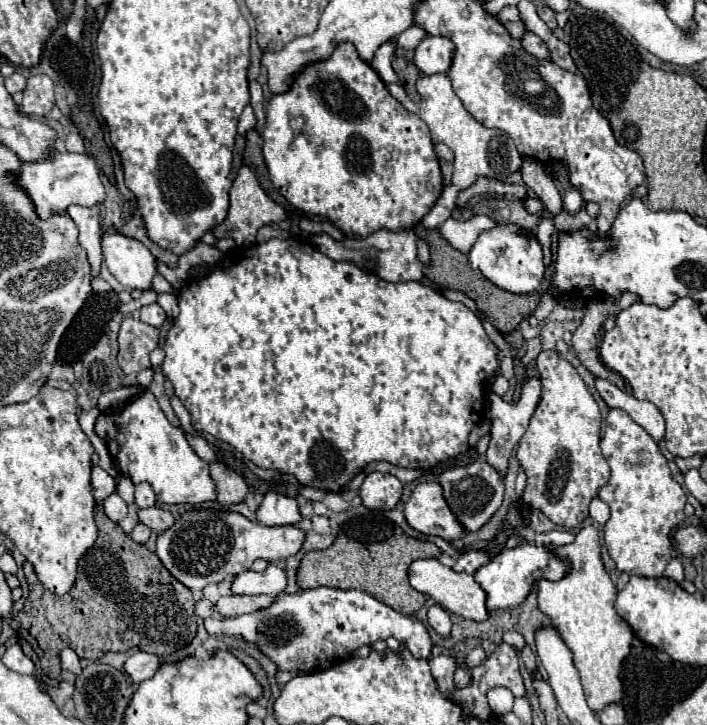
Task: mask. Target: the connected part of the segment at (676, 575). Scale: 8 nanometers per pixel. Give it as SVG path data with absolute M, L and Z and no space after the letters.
M672 559L666 566L663 576L671 578L677 583L684 580L684 567L680 560Z

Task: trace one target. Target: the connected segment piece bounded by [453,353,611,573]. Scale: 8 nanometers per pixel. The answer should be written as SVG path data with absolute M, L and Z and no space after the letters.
M541 353L537 357L537 369L543 393L517 449L517 461L527 475L527 487L521 501L515 501L515 505L509 507L495 539L485 549L469 551L457 559L453 565L453 571L457 573L475 573L497 557L511 533L529 523L529 509L543 511L553 523L565 529L577 529L589 517L591 499L597 497L599 489L609 481L609 465L599 449L601 413L587 383L577 369L557 353Z

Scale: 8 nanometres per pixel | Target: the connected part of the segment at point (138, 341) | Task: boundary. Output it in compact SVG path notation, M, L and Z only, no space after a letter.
M127 315L119 329L117 363L125 375L149 369L149 353L159 343L159 329L139 321L137 315Z

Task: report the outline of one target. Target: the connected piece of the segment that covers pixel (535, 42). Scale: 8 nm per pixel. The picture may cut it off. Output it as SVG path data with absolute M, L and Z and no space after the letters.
M525 33L523 39L521 39L521 45L523 45L523 49L525 49L527 53L531 53L531 55L537 57L537 59L549 59L549 57L551 57L547 45L545 45L543 39L537 37L535 33Z

